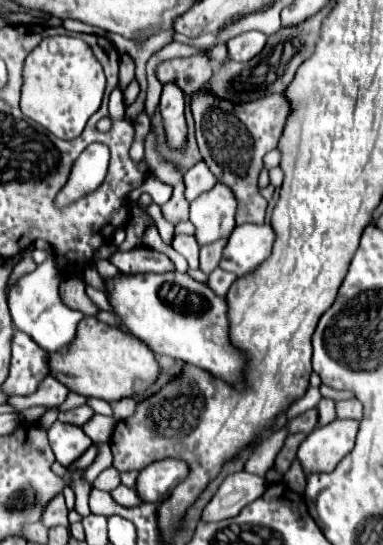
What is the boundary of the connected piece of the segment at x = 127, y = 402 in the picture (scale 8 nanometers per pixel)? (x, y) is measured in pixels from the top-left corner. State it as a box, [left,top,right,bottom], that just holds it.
[111,398,135,420]

